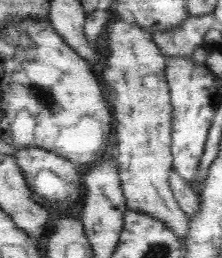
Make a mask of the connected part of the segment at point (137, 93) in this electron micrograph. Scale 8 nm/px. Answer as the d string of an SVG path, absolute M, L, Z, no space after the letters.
M113 16L107 24L107 48L109 55L105 66L101 70L101 80L109 95L110 109L113 110L113 133L110 144L117 150L114 161L117 163L117 176L119 177L121 192L124 196L125 206L133 212L144 212L155 220L162 222L180 241L183 242L188 231L188 218L178 207L173 198L167 179L172 170L172 154L170 153L170 112L171 104L168 86L164 79L164 68L168 63L165 55L149 37L150 32L132 25Z

